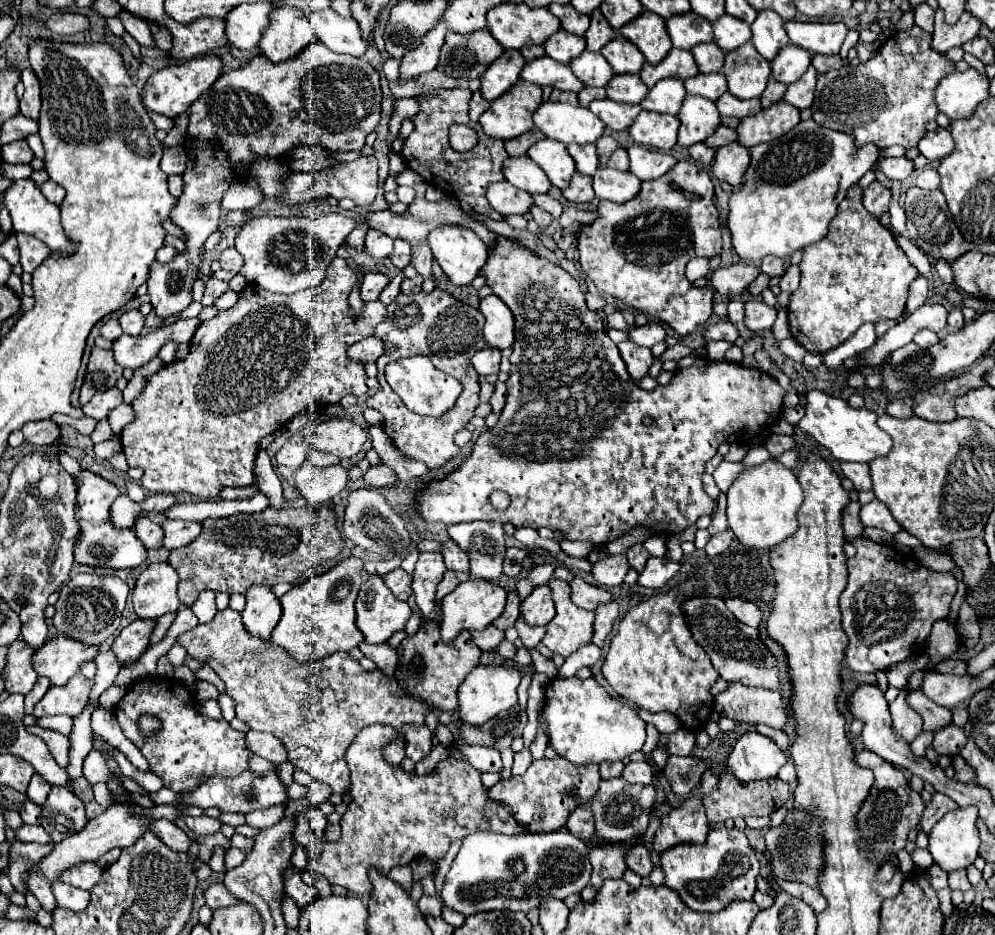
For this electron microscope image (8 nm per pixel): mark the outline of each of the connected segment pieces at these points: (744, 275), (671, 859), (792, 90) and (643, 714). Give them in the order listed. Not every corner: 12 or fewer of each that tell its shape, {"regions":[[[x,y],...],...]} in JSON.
{"regions":[[[752,263],[718,267],[710,283],[724,297],[738,297],[760,269]],[[742,831],[660,855],[694,911],[750,901],[760,863]],[[816,69],[788,85],[784,101],[808,109],[814,101]],[[642,711],[642,721],[656,725],[660,733],[680,729],[674,713]]]}

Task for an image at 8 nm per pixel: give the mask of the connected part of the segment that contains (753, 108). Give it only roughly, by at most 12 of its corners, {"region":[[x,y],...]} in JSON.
{"region":[[724,93],[716,107],[720,115],[756,115],[760,99],[738,99]]}

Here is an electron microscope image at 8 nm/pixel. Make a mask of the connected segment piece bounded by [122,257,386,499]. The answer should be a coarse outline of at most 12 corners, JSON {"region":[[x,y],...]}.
{"region":[[336,257],[248,283],[132,401],[150,493],[254,485],[262,437],[368,391]]}

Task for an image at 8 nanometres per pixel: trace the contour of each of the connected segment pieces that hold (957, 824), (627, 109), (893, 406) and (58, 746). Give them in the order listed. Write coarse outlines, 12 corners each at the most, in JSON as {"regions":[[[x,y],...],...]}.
{"regions":[[[974,807],[946,813],[928,833],[944,871],[978,857]],[[612,99],[588,107],[608,129],[628,129],[640,113],[638,105]],[[912,399],[888,403],[886,413],[898,419],[914,415]],[[28,727],[44,739],[60,767],[68,767],[70,741],[52,729]]]}

